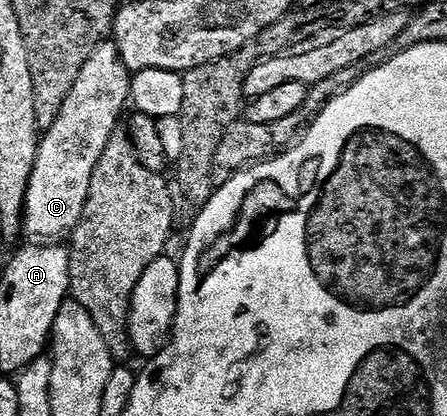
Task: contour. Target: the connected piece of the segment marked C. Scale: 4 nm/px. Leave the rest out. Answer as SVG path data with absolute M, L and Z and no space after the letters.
M104 42L101 44L92 54L92 58L88 58L88 62L84 62L84 70L80 70L80 78L76 78L76 86L72 86L72 90L68 90L68 98L64 98L64 106L60 106L60 114L56 118L56 122L52 122L52 126L45 129L44 135L38 142L36 166L32 170L32 178L28 180L28 198L24 202L24 214L22 215L23 233L25 233L27 237L30 235L29 239L31 241L61 241L63 238L69 237L75 226L80 222L80 214L84 214L84 202L88 202L88 186L92 186L92 170L96 170L96 162L100 162L100 154L104 154L104 146L108 146L112 134L119 131L120 124L118 124L118 119L121 118L122 111L128 108L131 75L132 73L124 66L124 62L118 53L118 48L112 42Z

